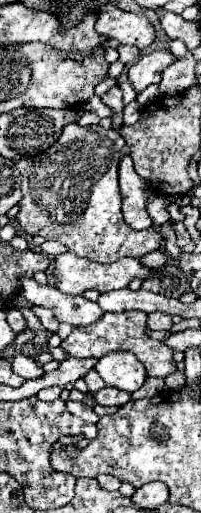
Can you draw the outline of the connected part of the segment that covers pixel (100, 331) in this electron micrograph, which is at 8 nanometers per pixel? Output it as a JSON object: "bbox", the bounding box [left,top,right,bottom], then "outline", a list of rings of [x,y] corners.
{"bbox":[61,310,177,378],"outline":[[[125,310],[119,314],[105,314],[103,318],[99,318],[97,322],[85,326],[85,328],[73,328],[73,332],[61,342],[61,350],[67,352],[69,356],[75,358],[101,358],[109,352],[115,350],[125,350],[125,352],[133,352],[139,362],[145,366],[147,376],[153,378],[167,378],[171,372],[177,370],[177,362],[173,360],[173,350],[169,346],[165,346],[161,340],[153,340],[145,334],[147,328],[147,314],[145,312],[135,312],[135,310]]]}

